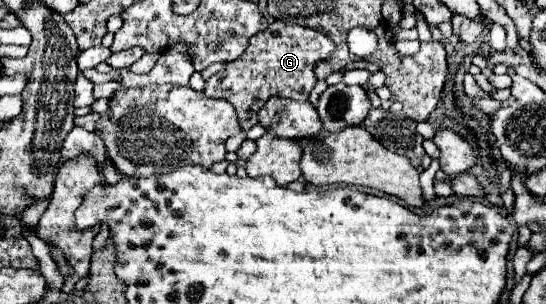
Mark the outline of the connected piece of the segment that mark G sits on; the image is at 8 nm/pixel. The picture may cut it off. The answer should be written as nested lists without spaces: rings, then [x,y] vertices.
[[[274,20],[264,32],[252,36],[246,52],[240,58],[228,62],[222,72],[206,80],[204,94],[232,102],[240,126],[248,130],[258,124],[258,110],[268,102],[270,96],[278,94],[286,98],[306,100],[316,84],[314,64],[322,58],[328,58],[332,50],[334,42],[326,38],[320,30]]]

